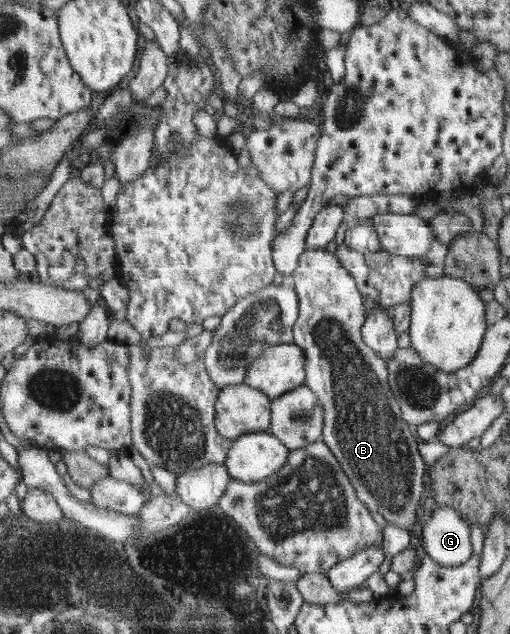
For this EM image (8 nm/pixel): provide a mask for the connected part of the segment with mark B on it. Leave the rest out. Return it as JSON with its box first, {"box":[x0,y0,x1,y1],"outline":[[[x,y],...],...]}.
{"box":[293,249,429,532],"outline":[[[325,249],[314,250],[312,252],[305,252],[300,259],[299,267],[293,273],[294,286],[300,300],[300,316],[297,324],[294,327],[294,339],[297,346],[302,347],[306,351],[306,385],[311,388],[319,397],[321,404],[325,411],[325,428],[323,440],[330,446],[330,449],[335,453],[339,459],[339,463],[345,473],[348,474],[354,487],[358,490],[359,498],[370,508],[371,512],[375,510],[380,513],[385,520],[395,524],[395,526],[410,532],[415,528],[417,520],[424,522],[423,511],[419,513],[419,506],[423,507],[423,499],[427,497],[429,491],[429,467],[427,465],[427,458],[423,458],[423,454],[419,454],[419,440],[416,442],[416,437],[413,436],[409,423],[403,416],[402,406],[398,398],[394,395],[390,385],[390,370],[388,362],[380,357],[380,354],[373,350],[363,338],[362,330],[366,322],[365,308],[363,308],[362,291],[359,290],[356,278],[351,274],[350,270],[343,268],[341,260],[335,256],[333,252],[327,252]]]}

